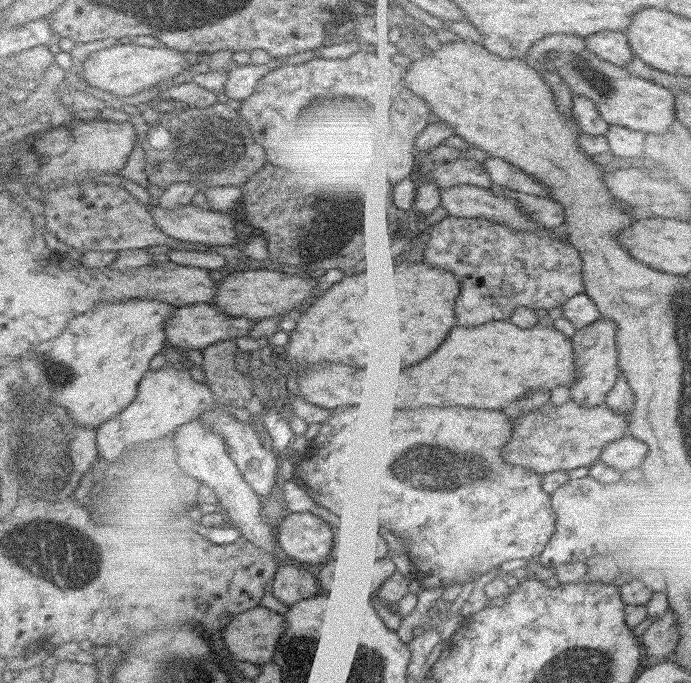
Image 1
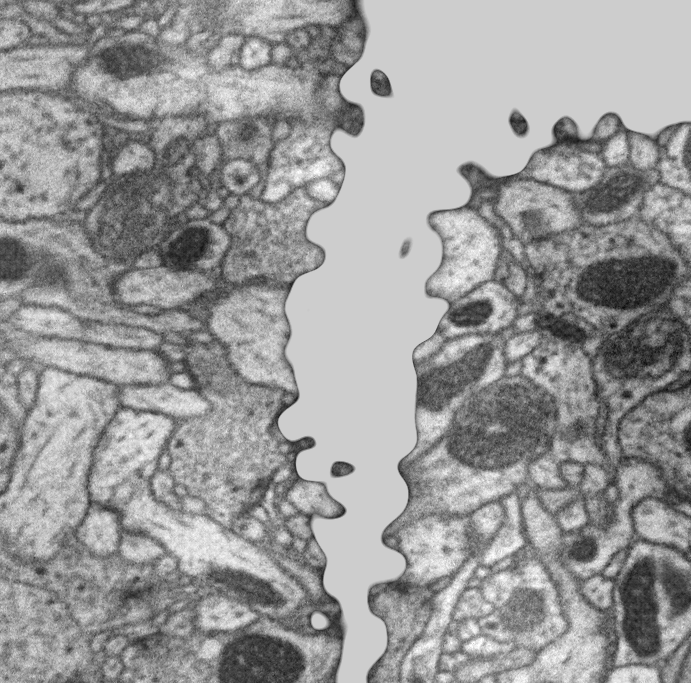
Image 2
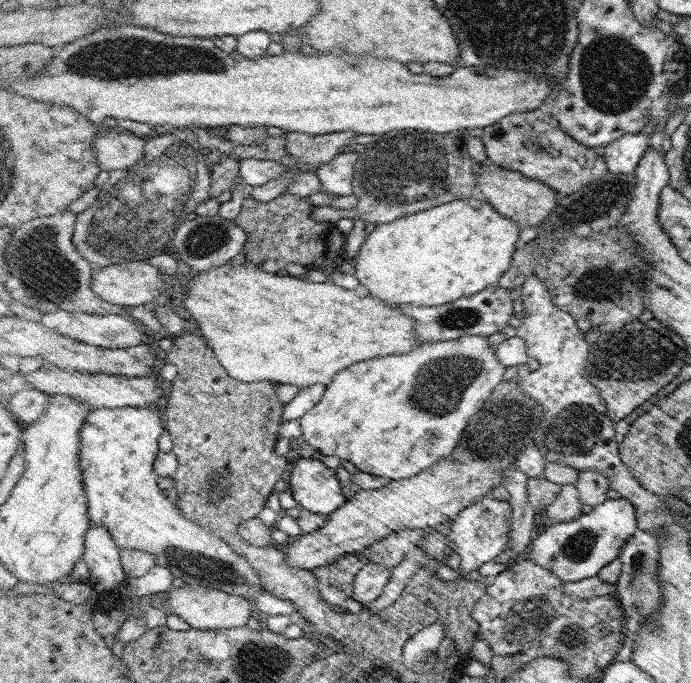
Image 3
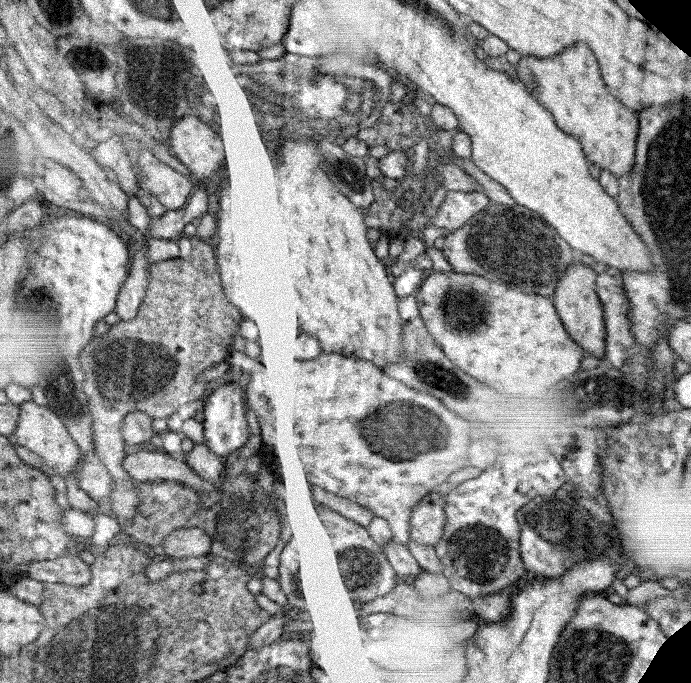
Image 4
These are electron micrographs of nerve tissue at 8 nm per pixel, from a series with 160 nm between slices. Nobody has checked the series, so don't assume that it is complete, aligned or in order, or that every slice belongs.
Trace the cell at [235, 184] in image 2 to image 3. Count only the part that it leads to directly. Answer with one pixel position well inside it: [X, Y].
[253, 172]

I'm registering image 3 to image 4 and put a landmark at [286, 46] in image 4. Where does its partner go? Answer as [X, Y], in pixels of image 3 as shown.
[98, 170]

